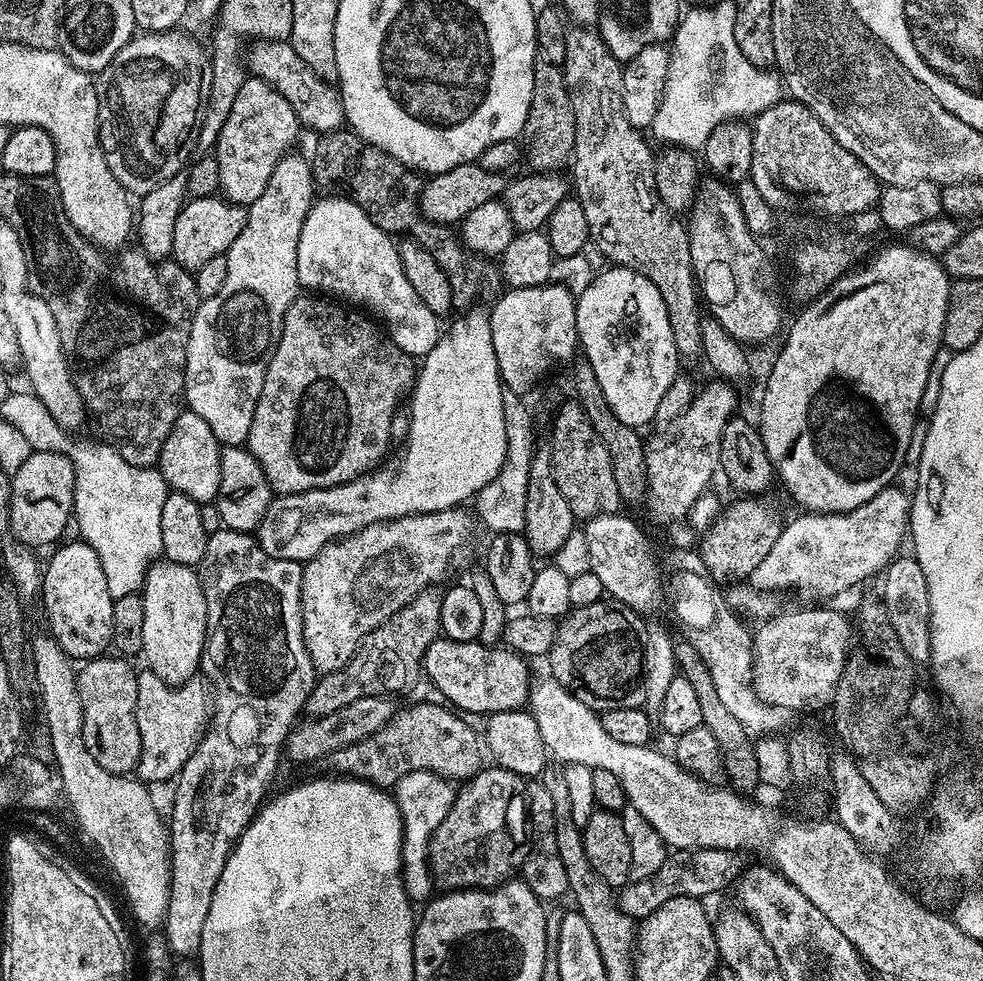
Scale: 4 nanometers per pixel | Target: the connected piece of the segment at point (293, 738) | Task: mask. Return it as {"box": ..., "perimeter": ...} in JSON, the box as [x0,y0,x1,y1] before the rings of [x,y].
{"box":[286,696,394,764],"perimeter":[[[367,696],[358,698],[358,702],[350,702],[342,706],[342,710],[334,710],[334,714],[301,719],[289,731],[286,741],[287,759],[289,756],[296,764],[312,764],[323,756],[324,759],[331,757],[332,753],[346,746],[354,746],[370,738],[370,734],[378,734],[378,730],[382,730],[382,726],[390,722],[394,711],[392,702],[387,696]]]}

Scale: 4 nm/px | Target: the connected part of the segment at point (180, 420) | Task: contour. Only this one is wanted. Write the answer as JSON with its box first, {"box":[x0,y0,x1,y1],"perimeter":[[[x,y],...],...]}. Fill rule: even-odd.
{"box":[158,410,222,505],"perimeter":[[[182,410],[160,447],[158,471],[171,491],[194,498],[198,505],[213,503],[218,494],[218,482],[222,480],[221,447],[220,440],[214,438],[214,430],[206,426],[205,420],[198,418],[198,414]]]}

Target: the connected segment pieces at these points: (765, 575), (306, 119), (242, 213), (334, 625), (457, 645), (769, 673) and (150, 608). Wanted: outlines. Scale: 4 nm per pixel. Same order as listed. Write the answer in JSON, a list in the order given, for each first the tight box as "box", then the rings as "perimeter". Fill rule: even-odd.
[{"box":[750,486,910,602],"perimeter":[[[889,486],[883,488],[870,502],[858,506],[849,512],[808,512],[800,514],[797,520],[789,519],[778,534],[778,542],[770,546],[770,554],[754,566],[750,577],[753,588],[763,592],[783,594],[787,588],[793,588],[804,596],[813,596],[813,601],[824,602],[827,596],[836,596],[871,576],[879,577],[884,569],[896,559],[901,551],[900,543],[905,543],[910,528],[910,496],[906,491]]]},{"box":[246,40,345,134],"perimeter":[[[258,40],[247,49],[246,68],[255,79],[266,82],[286,102],[294,114],[300,119],[305,129],[313,128],[316,134],[335,132],[345,123],[344,104],[340,101],[340,93],[335,83],[318,78],[306,62],[294,51],[294,46],[288,40]]]},{"box":[171,195,248,274],"perimeter":[[[219,195],[189,199],[178,214],[178,222],[174,226],[171,259],[194,274],[208,259],[225,255],[228,248],[234,246],[234,238],[242,234],[242,226],[246,226],[247,221],[248,209],[245,205],[231,204]]]},{"box":[302,506,474,673],"perimeter":[[[457,506],[447,508],[441,512],[423,512],[417,516],[403,516],[397,520],[383,520],[377,524],[371,524],[363,528],[360,532],[343,536],[341,540],[332,541],[318,555],[310,558],[304,564],[304,573],[302,574],[302,634],[304,635],[304,645],[314,662],[317,673],[337,672],[339,668],[346,666],[346,662],[350,662],[353,654],[360,649],[360,644],[366,638],[366,634],[370,634],[382,622],[389,620],[395,612],[405,608],[415,596],[419,596],[421,592],[427,592],[433,586],[436,586],[436,583],[447,574],[448,567],[452,564],[452,559],[455,556],[462,555],[464,547],[472,540],[472,520],[474,522],[474,516],[469,509],[469,513],[466,509],[467,507]]]},{"box":[423,638,530,712],"perimeter":[[[438,638],[430,642],[424,655],[423,675],[440,691],[453,709],[463,712],[511,712],[527,705],[530,695],[529,661],[504,646],[489,646],[475,640],[458,642]]]},{"box":[752,606,854,710],"perimeter":[[[812,606],[816,608],[800,608],[797,612],[781,610],[755,629],[752,637],[752,689],[758,698],[776,708],[791,710],[804,708],[813,704],[816,708],[827,709],[836,693],[840,674],[846,667],[848,646],[854,642],[854,624],[840,612],[828,606]]]},{"box":[140,558,208,686],"perimeter":[[[163,558],[157,559],[148,565],[148,575],[144,578],[144,587],[140,596],[142,602],[142,660],[145,660],[147,671],[158,674],[158,678],[162,678],[162,682],[173,686],[179,686],[193,679],[201,671],[200,659],[204,656],[204,643],[208,641],[208,623],[206,622],[206,594],[202,594],[202,586],[200,585],[200,573],[193,565],[179,564],[178,562],[170,562]]]}]

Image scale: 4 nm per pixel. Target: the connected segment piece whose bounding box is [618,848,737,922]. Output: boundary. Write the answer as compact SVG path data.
M689 848L673 851L652 877L629 883L619 889L620 909L639 922L650 914L654 914L658 906L666 906L666 902L674 898L712 896L731 876L732 867L736 864L736 856L735 851L718 850L717 848Z

